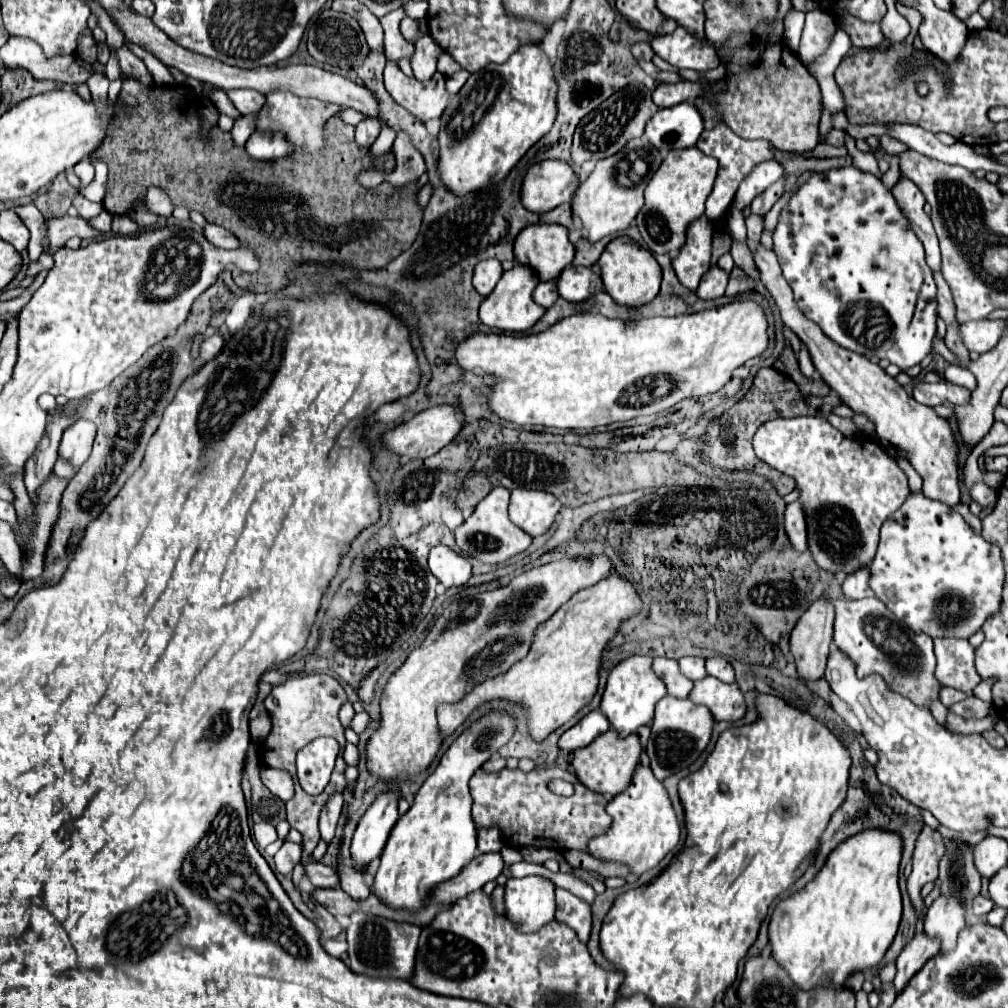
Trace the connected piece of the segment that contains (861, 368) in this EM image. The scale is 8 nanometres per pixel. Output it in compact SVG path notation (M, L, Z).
M758 247L754 261L756 261L756 267L760 269L760 279L762 279L764 287L768 289L768 293L772 295L774 303L780 309L784 325L790 327L802 339L802 343L808 347L812 363L814 363L816 371L820 373L820 377L826 381L826 385L850 409L854 409L856 413L864 413L868 419L872 419L876 425L876 435L880 439L886 439L894 447L906 451L908 461L924 479L922 493L928 499L936 499L950 507L956 505L960 501L958 461L956 461L958 449L956 449L956 441L954 441L948 421L938 417L932 411L932 407L924 407L924 405L916 403L902 385L898 385L892 377L888 377L884 373L884 369L874 365L868 357L848 351L848 349L836 345L832 339L824 337L822 329L814 321L806 319L804 313L798 309L798 305L792 297L792 289L786 283L786 279L782 277L782 269L776 261L774 251Z

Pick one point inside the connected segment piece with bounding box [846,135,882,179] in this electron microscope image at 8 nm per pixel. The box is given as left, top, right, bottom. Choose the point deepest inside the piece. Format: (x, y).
(865, 162)

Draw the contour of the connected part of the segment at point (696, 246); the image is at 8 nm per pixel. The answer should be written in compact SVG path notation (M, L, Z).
M700 217L688 227L686 245L680 249L678 257L672 259L672 267L678 275L678 281L692 291L696 291L702 275L710 269L712 235L714 227L706 217Z

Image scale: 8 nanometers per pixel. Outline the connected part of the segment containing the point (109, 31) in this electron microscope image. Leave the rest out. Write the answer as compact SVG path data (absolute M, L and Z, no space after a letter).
M90 1L90 9L92 9L92 13L96 13L98 25L106 33L106 45L115 49L120 48L123 45L124 36L117 30L107 12L100 9L100 5L96 5L96 1Z

